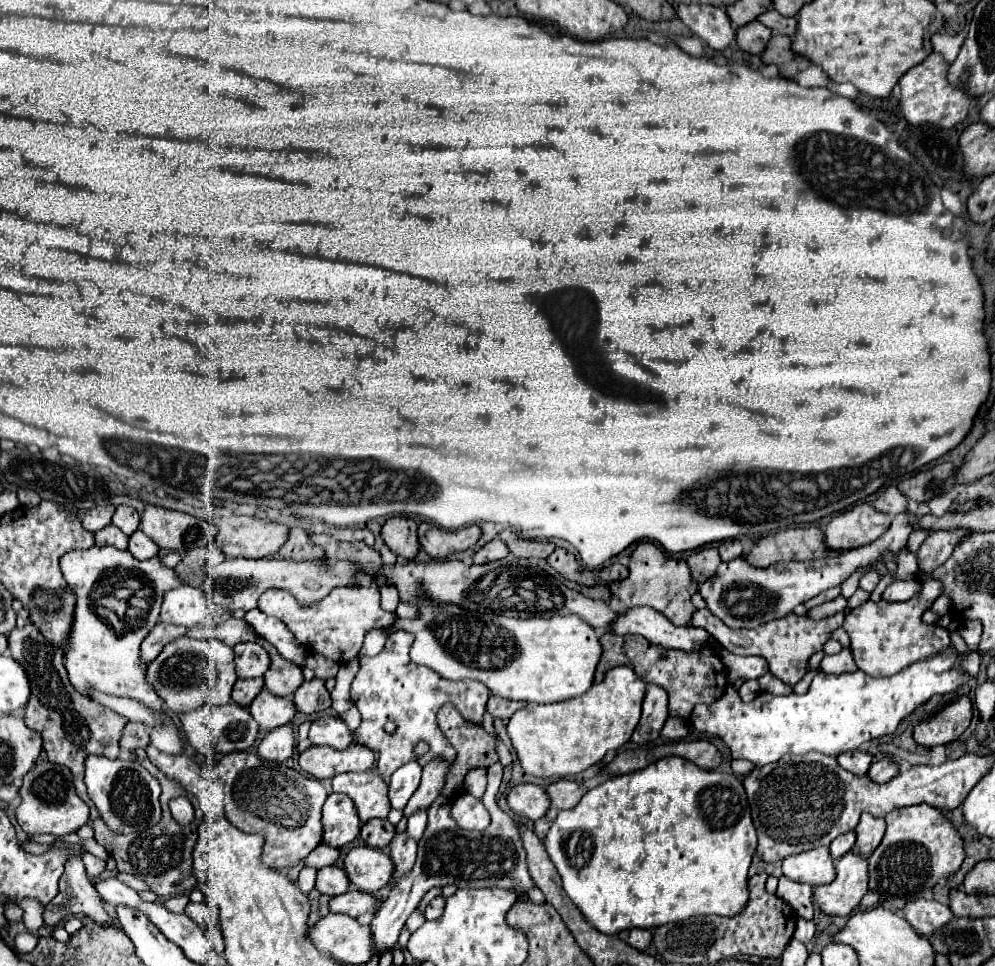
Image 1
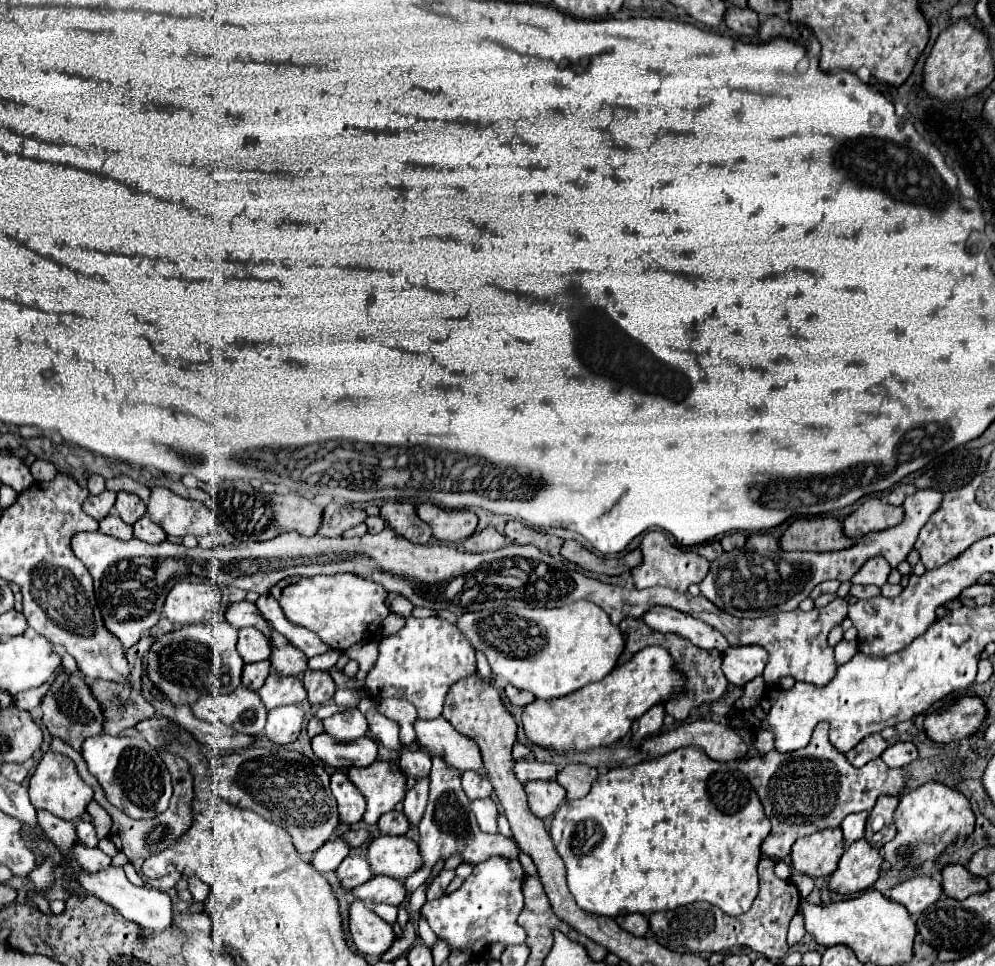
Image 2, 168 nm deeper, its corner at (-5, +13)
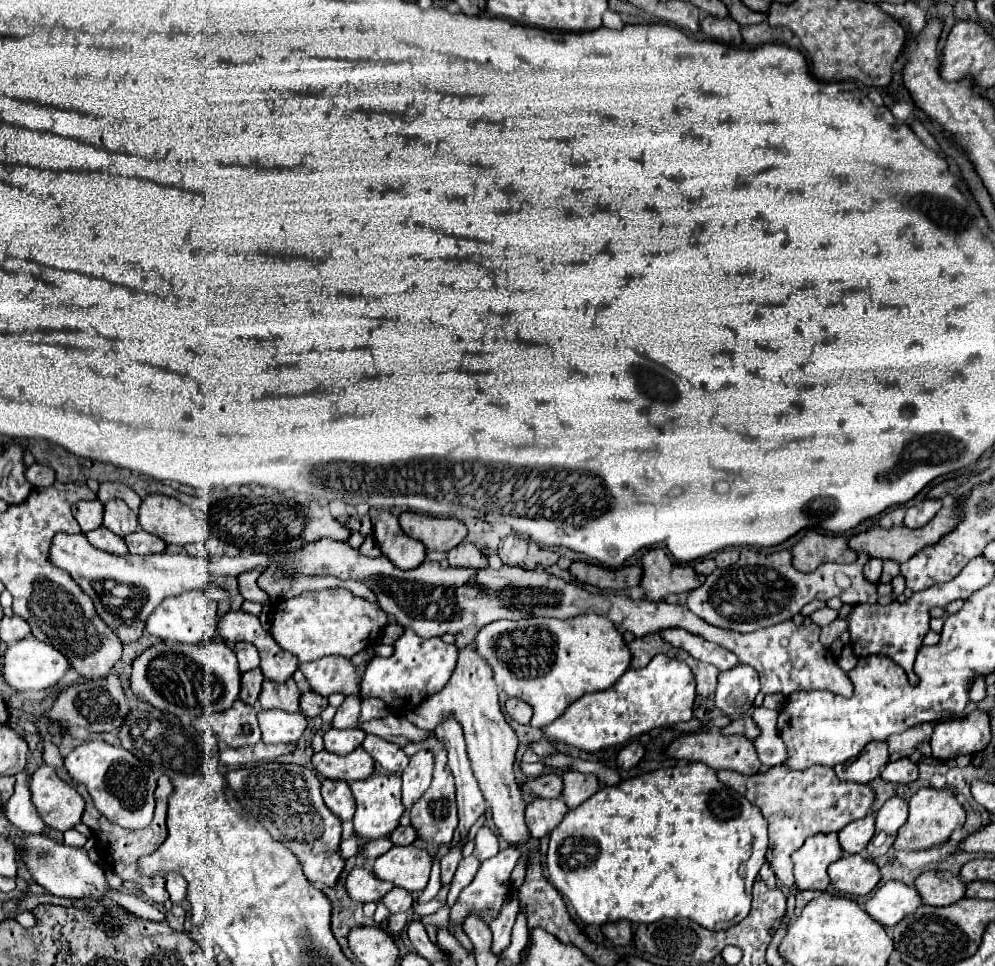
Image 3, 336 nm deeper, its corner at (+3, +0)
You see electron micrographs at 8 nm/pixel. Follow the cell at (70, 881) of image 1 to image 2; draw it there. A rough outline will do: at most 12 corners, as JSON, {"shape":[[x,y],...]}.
{"shape":[[48,811],[38,813],[38,823],[62,855],[60,867],[72,883],[72,847],[76,847],[74,823]]}

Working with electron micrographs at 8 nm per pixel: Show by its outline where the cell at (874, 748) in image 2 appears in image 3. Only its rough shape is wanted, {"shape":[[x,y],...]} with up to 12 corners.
{"shape":[[872,742],[842,766],[840,778],[868,784],[890,762],[888,744]]}

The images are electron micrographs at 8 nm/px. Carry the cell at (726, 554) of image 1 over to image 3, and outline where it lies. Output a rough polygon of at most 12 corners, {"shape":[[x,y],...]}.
{"shape":[[736,548],[722,550],[714,556],[718,568],[738,560]]}

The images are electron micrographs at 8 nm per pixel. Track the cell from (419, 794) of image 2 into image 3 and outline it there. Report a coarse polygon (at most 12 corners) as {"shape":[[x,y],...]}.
{"shape":[[420,750],[402,772],[406,810],[428,790],[434,754]]}

